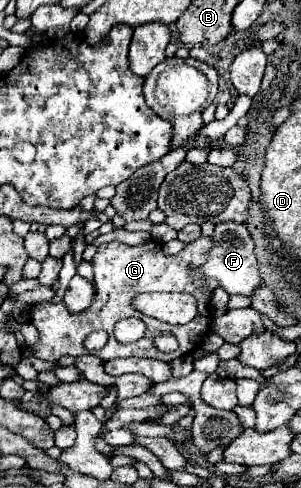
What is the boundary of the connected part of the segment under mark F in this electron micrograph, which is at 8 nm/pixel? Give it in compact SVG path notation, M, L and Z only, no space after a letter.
M222 222L216 226L212 238L216 240L216 246L208 250L208 262L202 266L204 276L216 280L218 286L222 286L228 294L250 296L252 290L260 286L260 274L258 274L258 262L254 256L254 242L246 224Z

